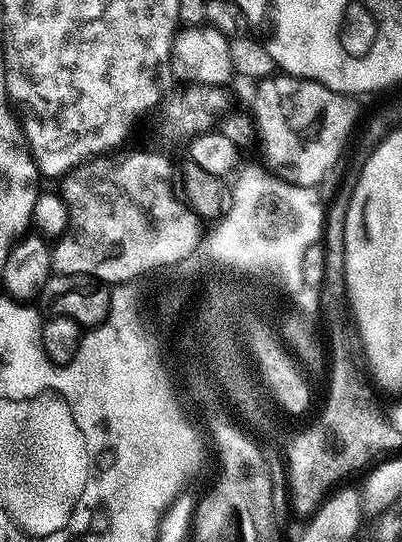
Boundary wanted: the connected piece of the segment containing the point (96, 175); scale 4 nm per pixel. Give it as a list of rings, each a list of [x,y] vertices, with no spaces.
[[[138,151],[135,155],[126,155],[123,159],[118,157],[95,157],[87,162],[78,164],[73,171],[61,180],[60,194],[68,205],[68,225],[63,235],[57,236],[50,253],[50,269],[55,275],[87,275],[93,279],[99,279],[107,285],[130,285],[141,275],[148,276],[161,266],[172,266],[180,258],[188,258],[192,255],[196,235],[200,232],[200,219],[189,207],[186,206],[177,196],[172,186],[172,163],[162,155],[154,151]]]

